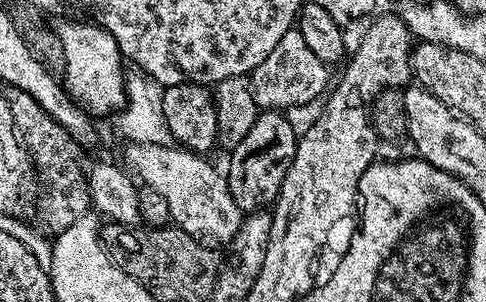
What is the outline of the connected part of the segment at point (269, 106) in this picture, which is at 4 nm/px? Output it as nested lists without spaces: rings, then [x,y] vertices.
[[[292,27],[281,43],[277,43],[277,47],[273,47],[273,51],[269,51],[269,55],[265,55],[261,64],[249,74],[253,99],[263,111],[286,111],[292,105],[318,102],[329,89],[327,71],[329,65],[309,51],[304,36],[298,28]]]

